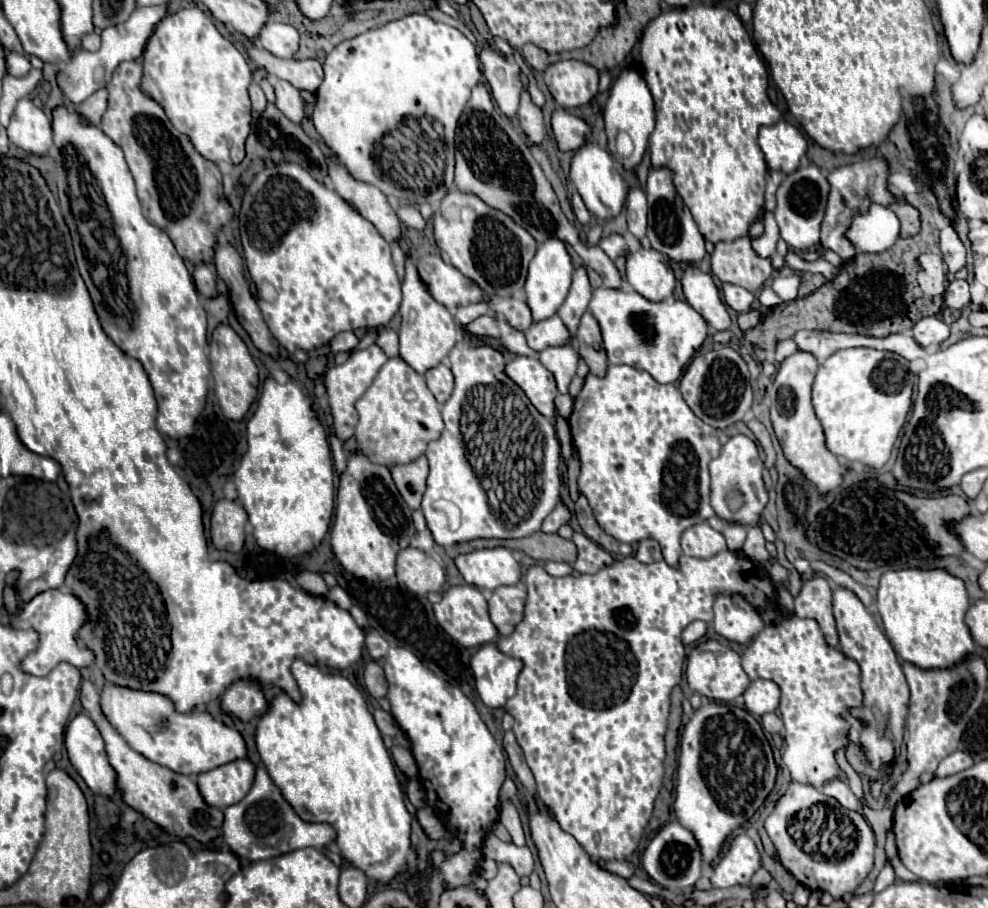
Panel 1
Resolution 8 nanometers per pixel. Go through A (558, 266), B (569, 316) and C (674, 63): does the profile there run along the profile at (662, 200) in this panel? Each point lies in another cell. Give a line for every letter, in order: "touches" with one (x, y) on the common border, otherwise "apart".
A: apart
B: apart
C: touches (683, 201)

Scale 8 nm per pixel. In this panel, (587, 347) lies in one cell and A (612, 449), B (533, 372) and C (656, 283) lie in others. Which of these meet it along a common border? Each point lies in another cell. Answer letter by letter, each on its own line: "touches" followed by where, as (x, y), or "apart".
A: touches (599, 375)
B: apart
C: apart

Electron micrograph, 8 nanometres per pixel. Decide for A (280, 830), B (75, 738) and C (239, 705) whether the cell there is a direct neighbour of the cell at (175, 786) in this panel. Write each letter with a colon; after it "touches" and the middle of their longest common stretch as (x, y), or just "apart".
A: touches (222, 823)
B: touches (104, 748)
C: apart

